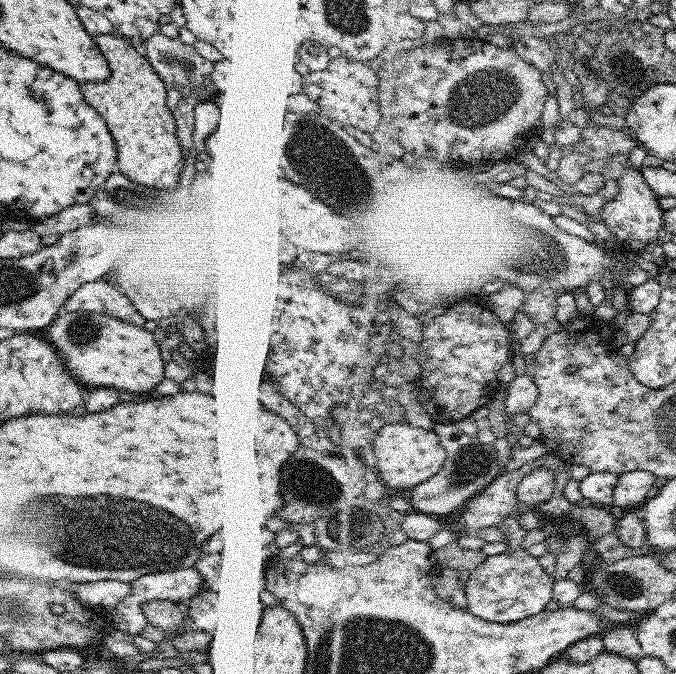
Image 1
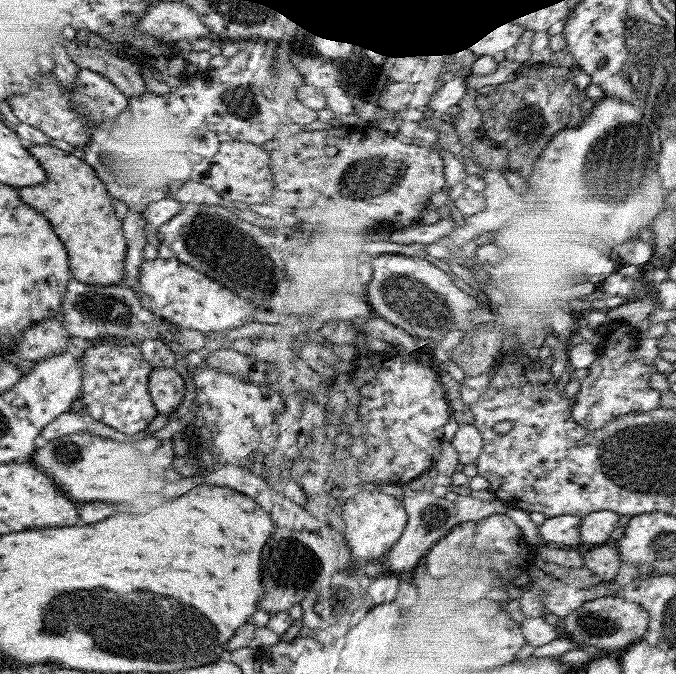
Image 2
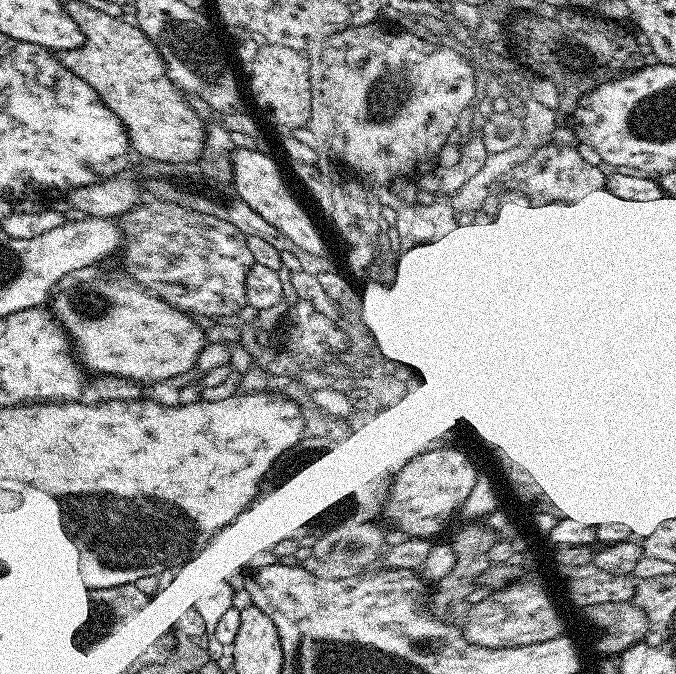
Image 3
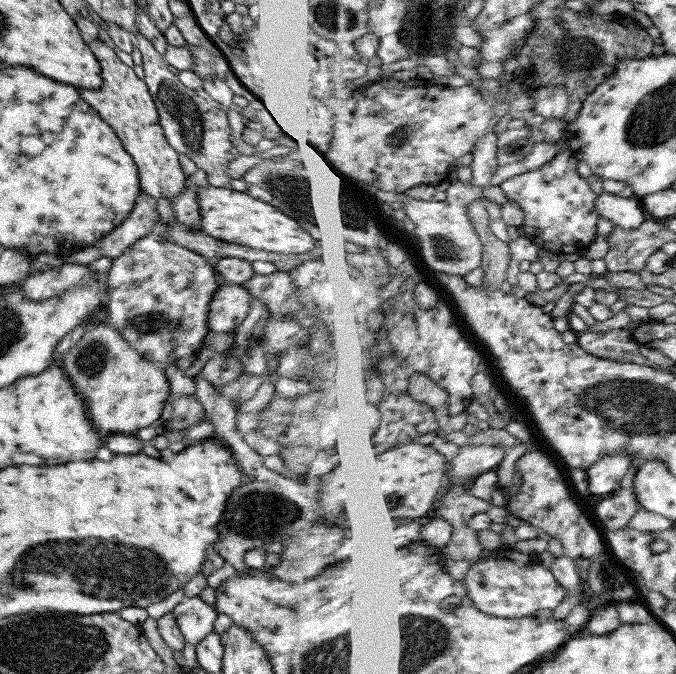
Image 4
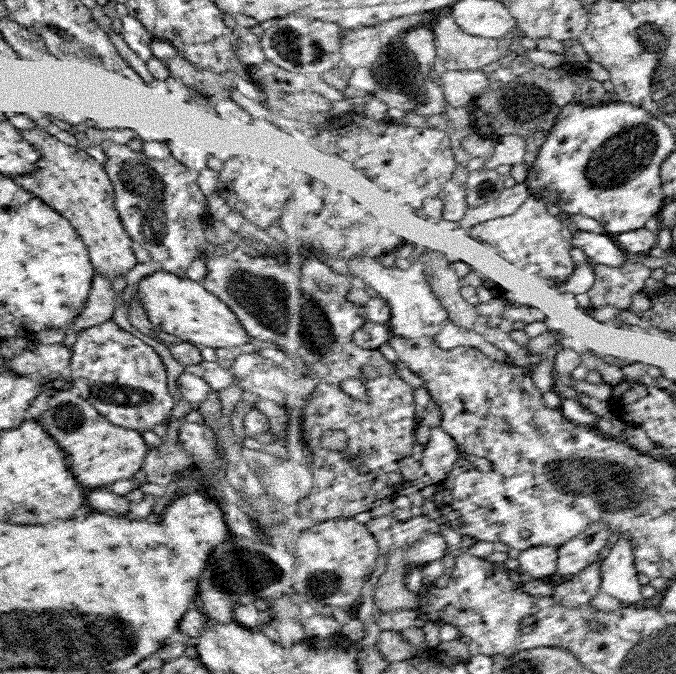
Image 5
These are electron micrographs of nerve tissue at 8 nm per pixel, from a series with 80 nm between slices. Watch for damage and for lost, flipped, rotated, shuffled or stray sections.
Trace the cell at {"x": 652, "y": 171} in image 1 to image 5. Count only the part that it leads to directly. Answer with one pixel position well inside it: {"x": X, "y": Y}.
{"x": 599, "y": 248}

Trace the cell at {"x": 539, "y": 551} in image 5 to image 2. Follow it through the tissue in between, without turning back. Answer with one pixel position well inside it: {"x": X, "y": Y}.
{"x": 564, "y": 530}

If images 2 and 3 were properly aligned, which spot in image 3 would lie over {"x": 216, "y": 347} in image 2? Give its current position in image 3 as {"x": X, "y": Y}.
{"x": 308, "y": 270}

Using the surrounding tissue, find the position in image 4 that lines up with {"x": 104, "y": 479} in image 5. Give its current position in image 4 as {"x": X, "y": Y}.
{"x": 126, "y": 423}

